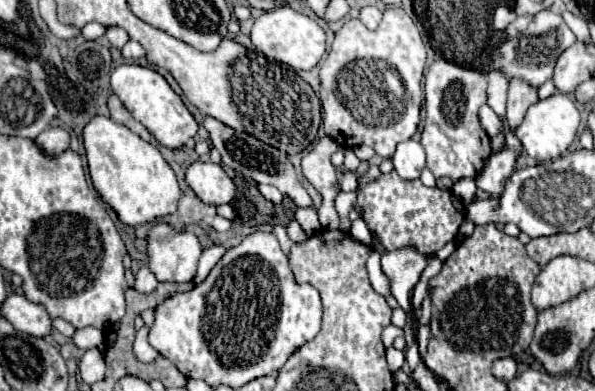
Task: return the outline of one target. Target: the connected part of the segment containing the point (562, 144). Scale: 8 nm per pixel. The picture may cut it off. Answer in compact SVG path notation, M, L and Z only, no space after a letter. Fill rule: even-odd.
M555 93L529 107L525 121L517 129L517 137L523 143L523 149L529 157L537 159L539 163L545 163L545 161L553 161L561 157L563 153L567 153L567 149L571 147L577 135L577 127L579 127L579 109L575 101L563 93Z

